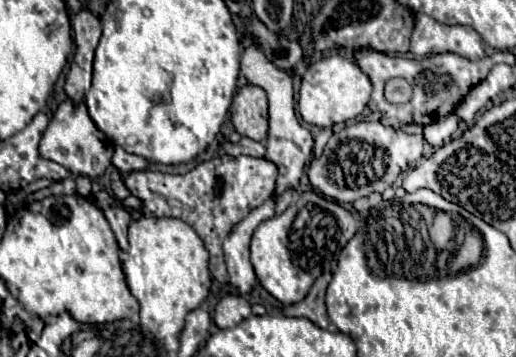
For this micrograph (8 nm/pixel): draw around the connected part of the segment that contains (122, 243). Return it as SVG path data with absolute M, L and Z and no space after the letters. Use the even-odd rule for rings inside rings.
M113 205L109 209L105 209L105 217L117 237L117 243L121 247L121 251L127 251L129 243L127 243L127 229L129 229L129 223L131 223L131 213L125 211L125 207L121 205Z

